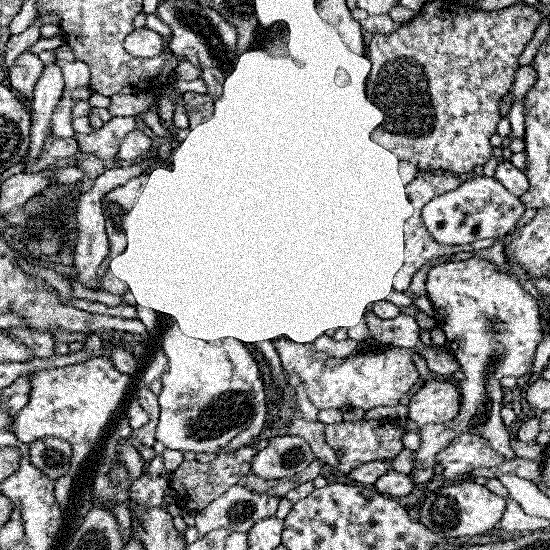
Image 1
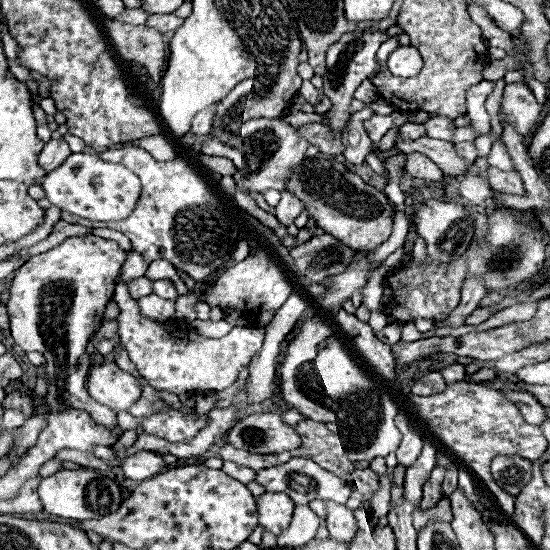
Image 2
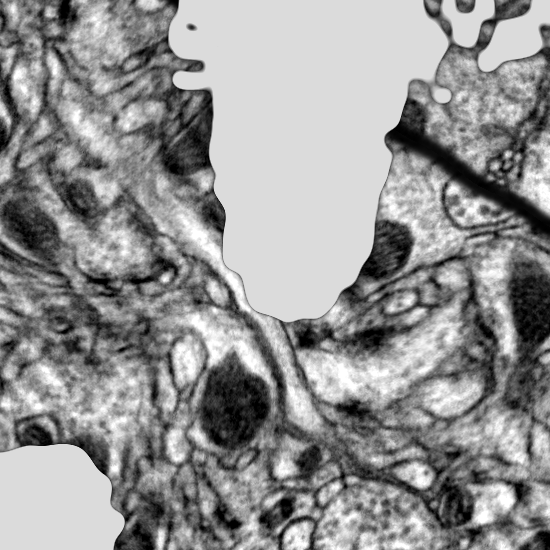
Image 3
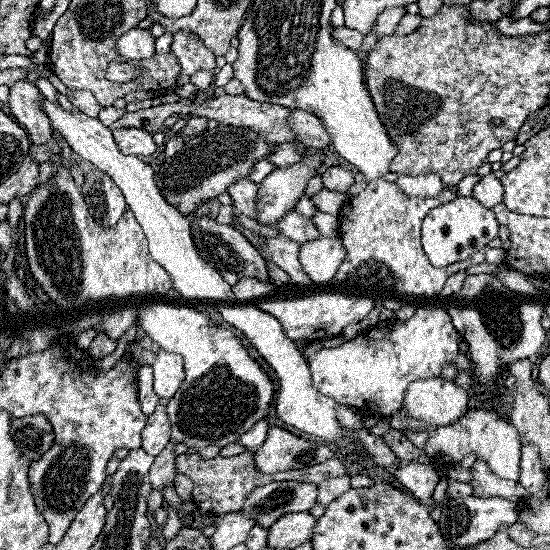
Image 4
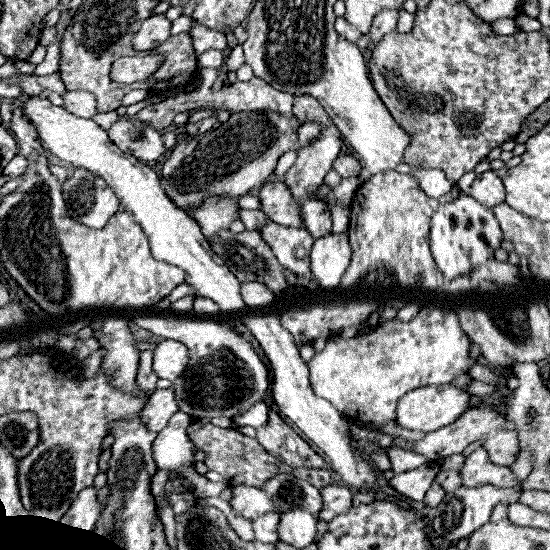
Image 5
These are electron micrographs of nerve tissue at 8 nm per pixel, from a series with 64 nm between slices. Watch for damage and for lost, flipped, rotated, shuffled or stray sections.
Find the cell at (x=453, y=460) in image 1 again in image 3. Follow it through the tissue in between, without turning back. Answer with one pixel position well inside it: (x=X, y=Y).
(x=502, y=432)

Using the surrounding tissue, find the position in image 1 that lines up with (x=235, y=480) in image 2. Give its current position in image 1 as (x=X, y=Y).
(x=302, y=501)

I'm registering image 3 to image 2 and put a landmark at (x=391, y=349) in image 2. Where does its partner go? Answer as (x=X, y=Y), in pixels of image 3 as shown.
(x=151, y=302)

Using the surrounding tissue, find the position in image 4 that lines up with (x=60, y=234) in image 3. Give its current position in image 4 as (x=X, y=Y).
(x=83, y=254)

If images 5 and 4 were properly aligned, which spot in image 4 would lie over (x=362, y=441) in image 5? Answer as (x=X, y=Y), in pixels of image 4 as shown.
(x=365, y=428)

